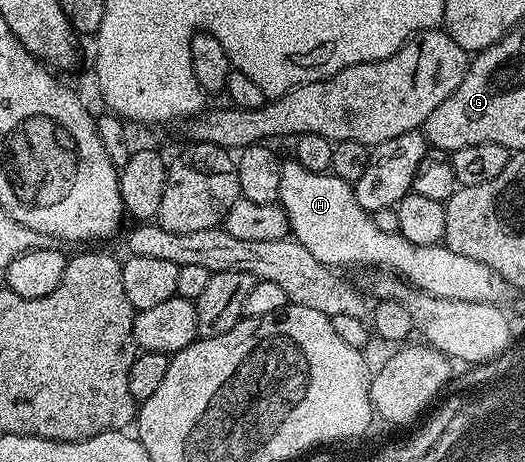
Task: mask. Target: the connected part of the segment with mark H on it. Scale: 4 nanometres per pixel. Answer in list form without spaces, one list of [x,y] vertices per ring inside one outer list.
[[[285,160],[279,176],[279,205],[285,209],[292,237],[308,252],[330,268],[339,266],[377,266],[378,271],[392,272],[432,298],[500,303],[507,283],[487,264],[459,256],[444,244],[424,246],[411,244],[401,234],[383,232],[375,224],[372,213],[364,210],[353,191],[354,183],[332,172],[308,171],[296,160]]]

